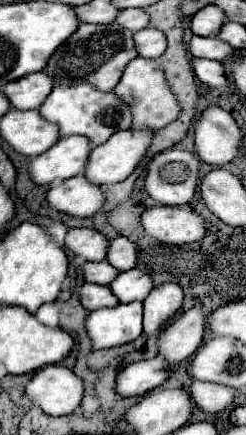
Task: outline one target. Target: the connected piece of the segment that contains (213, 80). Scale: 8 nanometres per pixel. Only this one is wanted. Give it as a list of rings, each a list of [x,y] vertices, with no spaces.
[[[194,58],[192,60],[192,68],[194,68],[194,74],[200,78],[200,82],[204,82],[206,86],[230,92],[230,82],[228,82],[226,70],[224,70],[224,66],[220,62]]]

